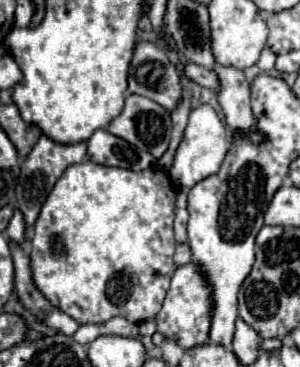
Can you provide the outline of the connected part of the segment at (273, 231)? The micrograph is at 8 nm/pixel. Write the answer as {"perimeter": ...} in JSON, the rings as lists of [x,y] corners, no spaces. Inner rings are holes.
{"perimeter":[[[264,226],[264,228],[260,230],[260,234],[258,234],[256,242],[258,242],[258,244],[266,244],[268,240],[272,240],[272,238],[278,238],[282,232],[284,232],[284,230],[282,230],[280,226]]]}

